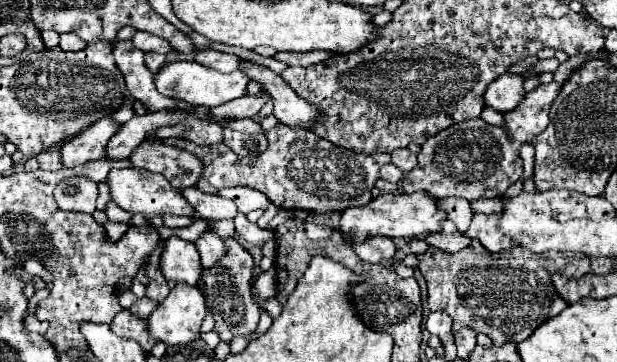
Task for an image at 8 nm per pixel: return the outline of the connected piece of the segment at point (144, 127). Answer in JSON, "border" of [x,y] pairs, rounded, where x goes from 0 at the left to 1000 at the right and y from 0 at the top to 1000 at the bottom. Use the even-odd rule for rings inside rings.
{"border":[[[256,307],[246,318],[217,318],[211,334],[191,356],[191,367],[178,384],[178,401],[172,406],[169,439],[178,445],[201,445],[217,406],[224,406],[240,367],[246,367],[256,351],[285,345],[305,318],[298,307]]]}

